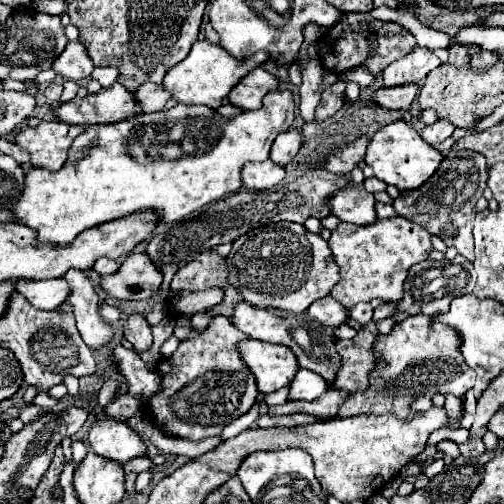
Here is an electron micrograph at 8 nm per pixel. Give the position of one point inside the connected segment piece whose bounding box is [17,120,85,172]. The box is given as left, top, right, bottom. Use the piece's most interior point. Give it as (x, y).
(49, 143)

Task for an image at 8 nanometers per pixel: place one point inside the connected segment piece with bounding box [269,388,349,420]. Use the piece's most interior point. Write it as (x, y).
(326, 407)

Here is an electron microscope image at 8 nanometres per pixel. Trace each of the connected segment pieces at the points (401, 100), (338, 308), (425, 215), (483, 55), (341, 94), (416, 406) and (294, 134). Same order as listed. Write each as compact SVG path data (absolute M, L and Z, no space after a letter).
M415 84L381 88L373 94L373 102L387 110L409 110L413 100L415 100Z
M331 296L315 300L311 308L307 310L307 314L311 320L325 324L325 326L341 326L343 322L349 320L349 310L343 308L343 304L339 304Z
M449 152L443 158L437 174L427 180L417 190L405 190L393 200L393 208L399 216L419 224L431 236L439 236L447 246L455 246L461 256L469 262L475 260L473 254L473 218L475 218L475 204L483 196L487 186L487 164L483 154L477 152Z
M481 50L481 52L473 54L473 58L471 58L471 64L473 64L475 68L481 68L481 70L487 70L487 68L491 68L491 66L493 66L493 64L495 64L497 60L499 60L499 56L497 56L497 54Z
M335 82L331 88L327 88L321 96L321 102L315 110L315 120L327 120L331 118L343 104L345 104L345 82Z
M420 395L415 398L411 404L411 414L409 417L412 417L416 412L425 412L433 407L432 399L426 395Z
M289 128L287 132L279 134L271 146L271 160L279 164L287 164L301 146L301 134L295 128Z

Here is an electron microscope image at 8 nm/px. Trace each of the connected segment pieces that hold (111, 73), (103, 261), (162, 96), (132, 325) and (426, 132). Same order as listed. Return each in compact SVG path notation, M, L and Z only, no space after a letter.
M95 68L91 78L97 80L101 86L109 86L117 80L117 68Z
M99 258L93 266L93 270L101 276L109 276L109 274L115 274L119 270L119 262L115 260L109 260L109 258Z
M143 84L143 88L139 88L135 92L139 104L143 106L143 112L159 112L165 108L165 102L171 98L171 94L163 88L163 84Z
M129 314L127 322L125 322L125 338L133 344L133 348L137 352L147 352L151 348L151 344L153 344L151 326L139 314Z
M437 120L435 124L429 124L423 128L421 138L429 144L439 144L445 138L449 138L453 134L453 130L455 130L455 126L449 120Z

